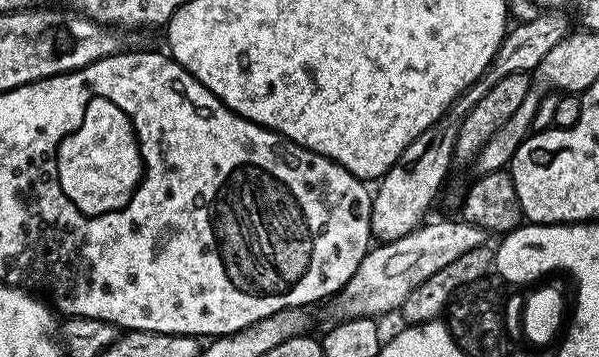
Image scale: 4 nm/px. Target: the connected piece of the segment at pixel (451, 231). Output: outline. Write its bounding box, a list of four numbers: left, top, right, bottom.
[336,220,484,319]

